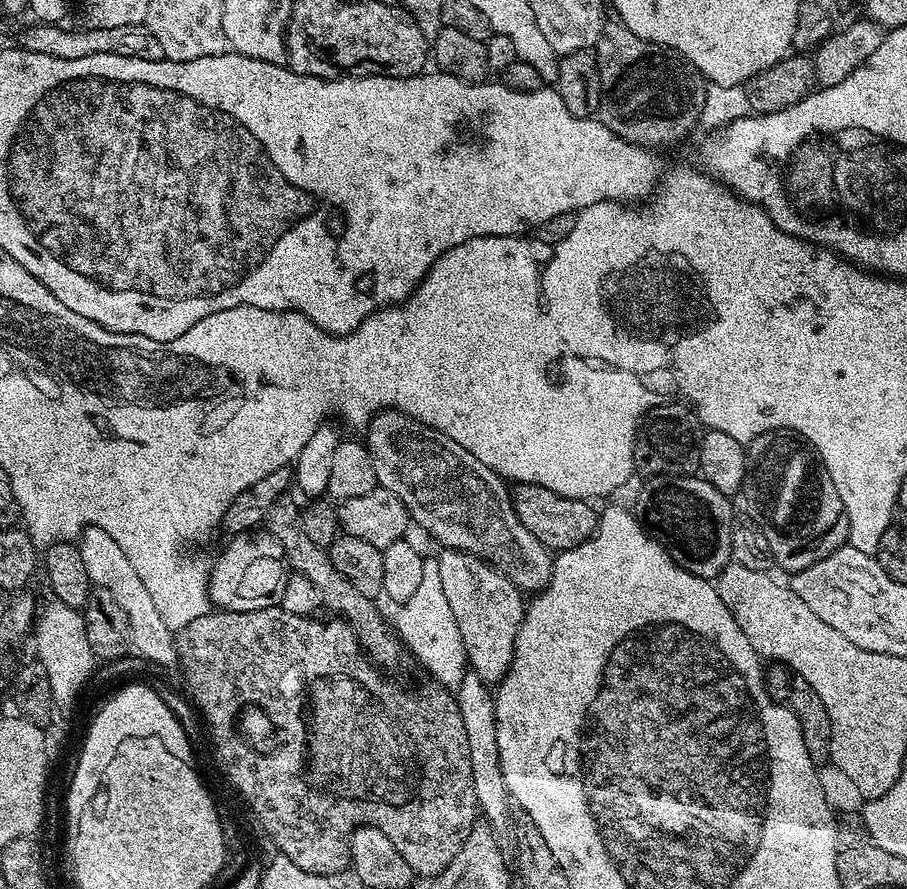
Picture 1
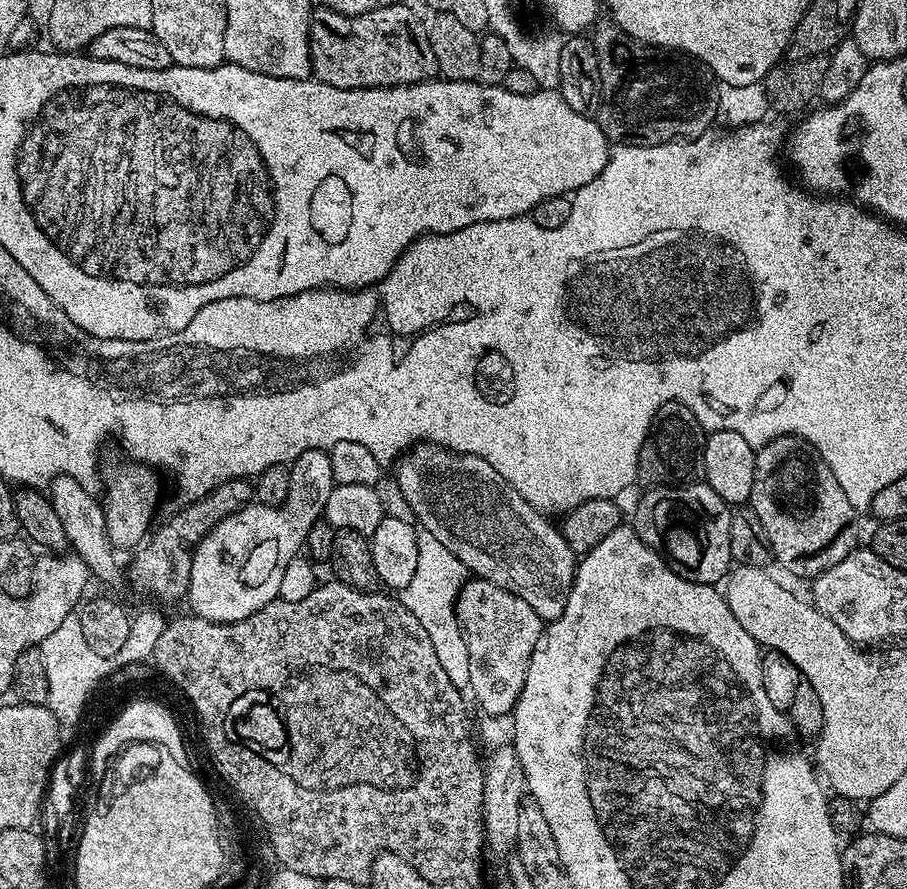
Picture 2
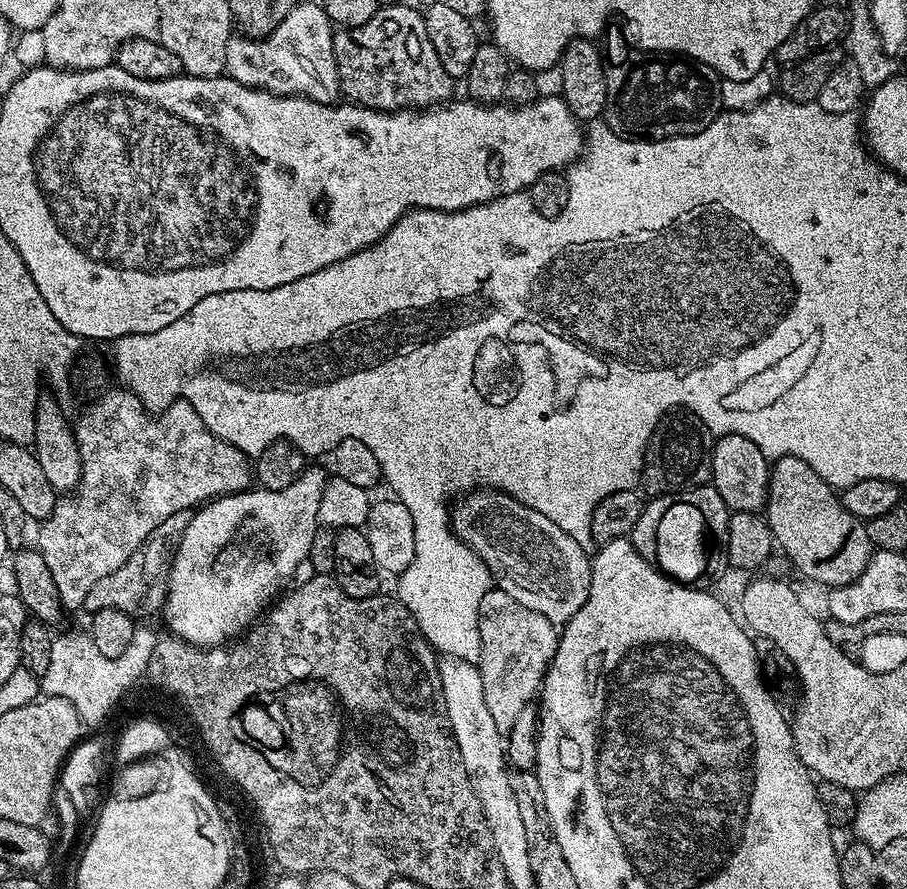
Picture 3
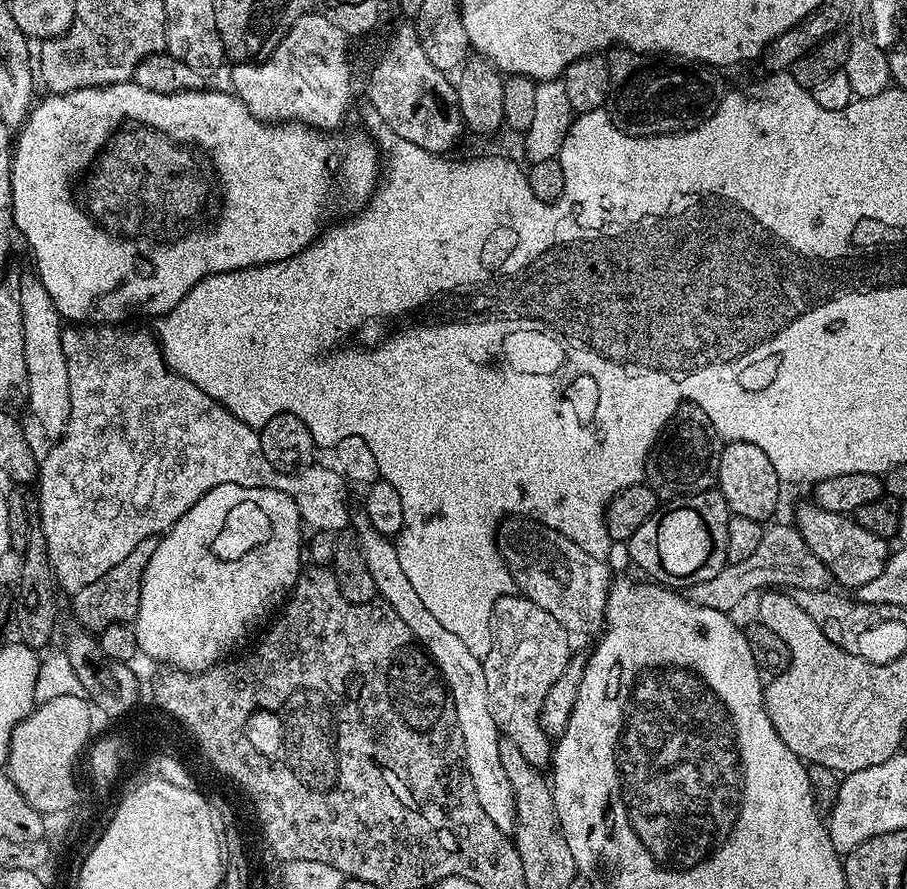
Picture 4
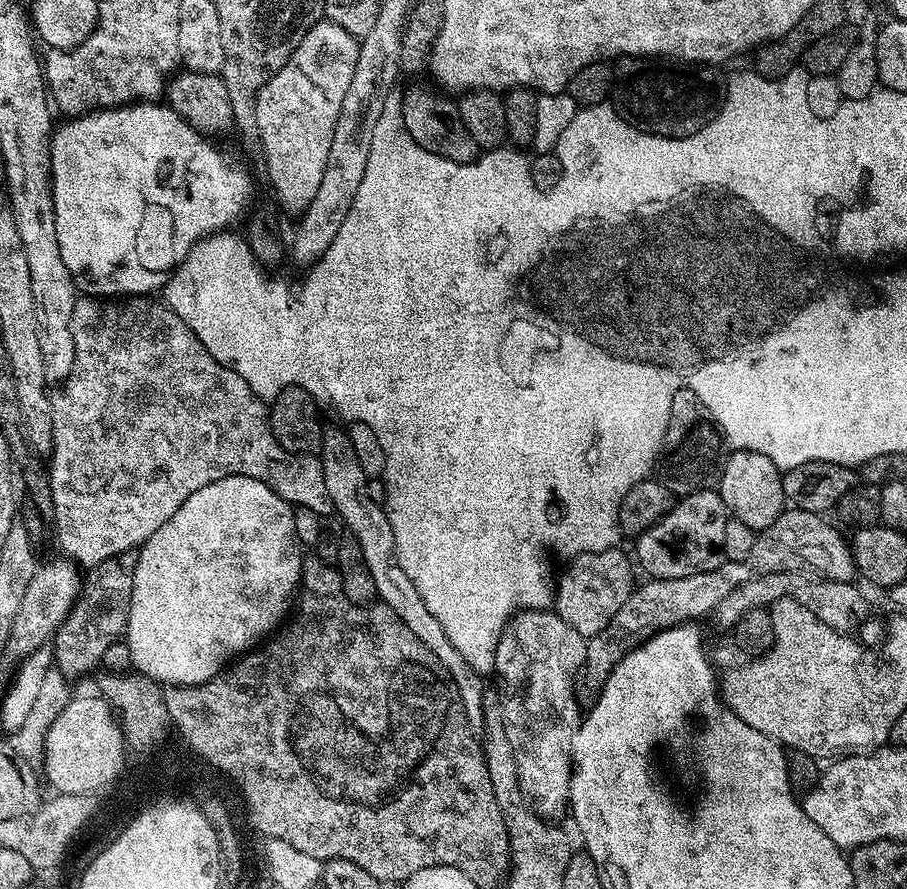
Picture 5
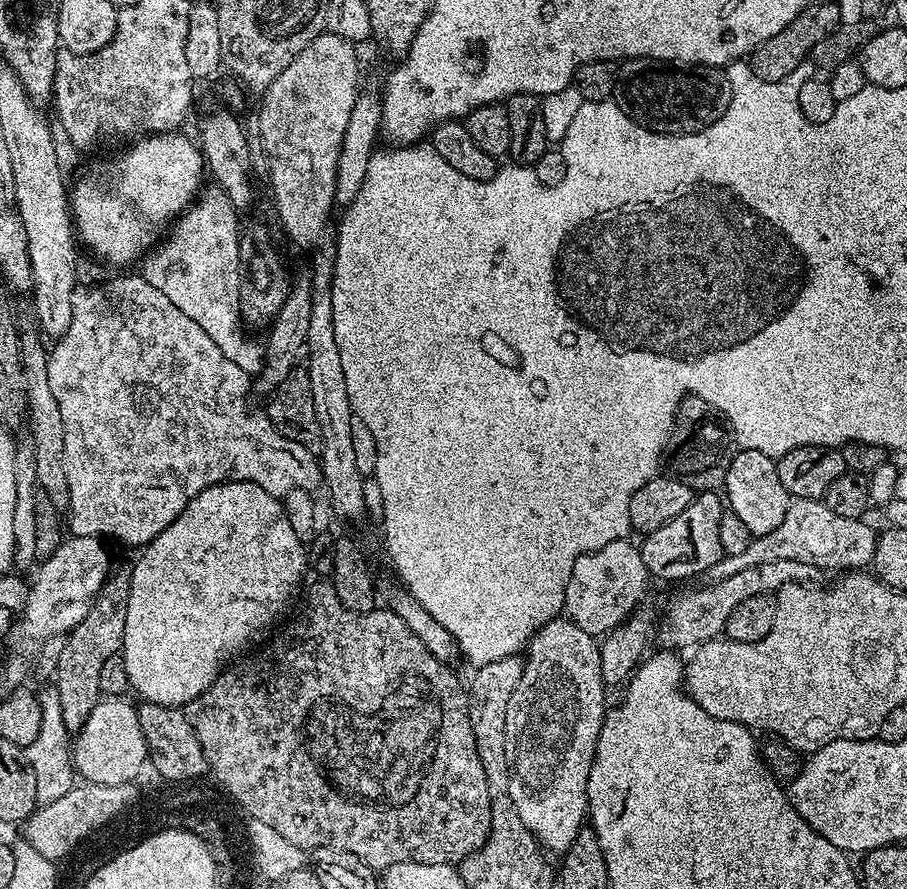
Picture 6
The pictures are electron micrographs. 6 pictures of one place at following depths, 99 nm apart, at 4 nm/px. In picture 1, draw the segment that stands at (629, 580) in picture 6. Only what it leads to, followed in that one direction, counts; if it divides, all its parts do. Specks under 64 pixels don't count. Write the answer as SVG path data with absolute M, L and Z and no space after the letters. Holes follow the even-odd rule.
M399 410L377 412L368 423L366 435L366 447L370 462L374 462L377 485L390 490L390 494L394 494L394 498L406 506L411 523L415 527L417 524L426 535L433 536L441 544L441 549L482 558L510 578L512 585L519 588L521 593L535 594L548 587L552 577L553 553L519 521L509 487L504 486L505 481L494 470L490 470L490 466L478 462L478 458L470 454L460 458L464 460L458 460L464 452L454 438L446 438L446 434Z

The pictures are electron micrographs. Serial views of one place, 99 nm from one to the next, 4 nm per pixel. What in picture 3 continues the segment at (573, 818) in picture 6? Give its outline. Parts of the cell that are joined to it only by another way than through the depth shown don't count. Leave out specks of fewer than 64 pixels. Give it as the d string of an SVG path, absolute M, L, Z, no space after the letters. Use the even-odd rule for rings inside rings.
M493 587L492 591L487 592L482 598L478 667L482 674L482 694L486 694L486 707L490 709L490 715L494 718L494 726L498 726L500 732L509 733L522 708L537 699L544 675L548 673L548 668L556 653L557 639L557 625L551 624L549 620L542 618L542 614L534 610L526 610L522 602L514 602L514 598L510 598L510 594L506 594L501 588Z

